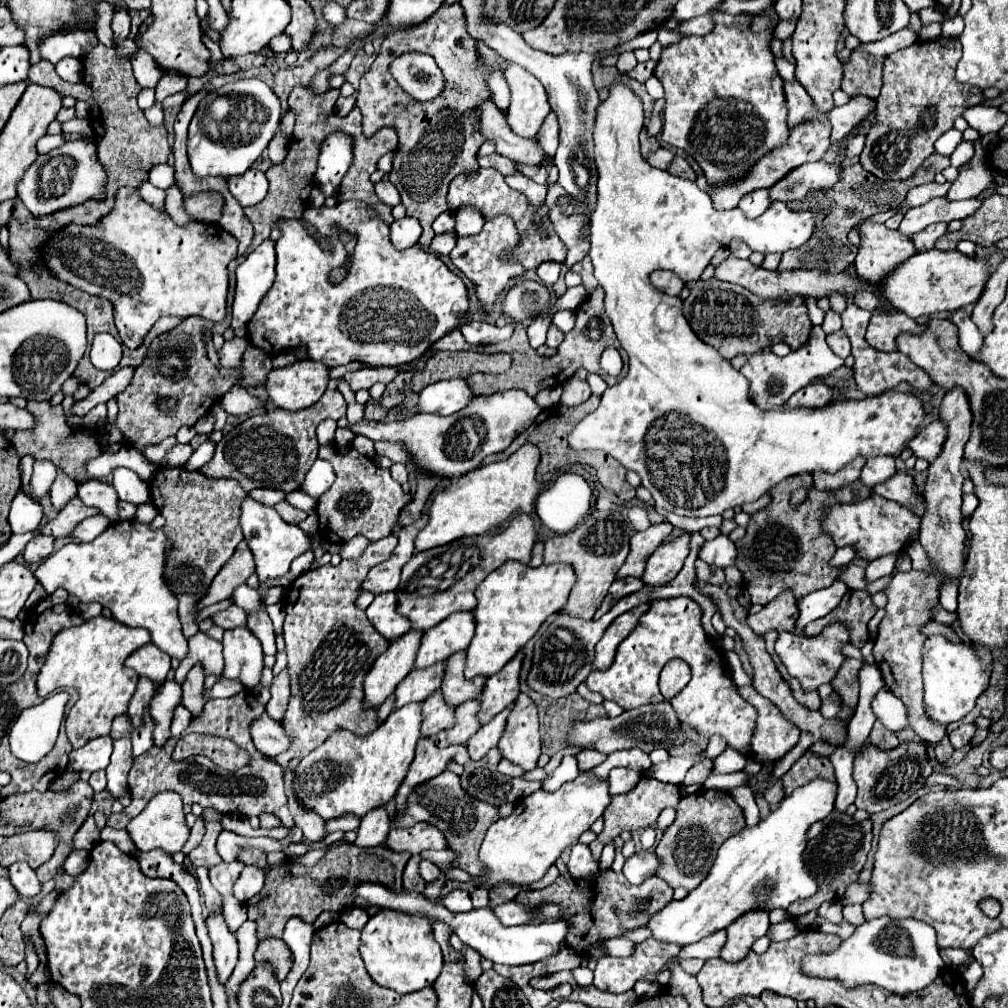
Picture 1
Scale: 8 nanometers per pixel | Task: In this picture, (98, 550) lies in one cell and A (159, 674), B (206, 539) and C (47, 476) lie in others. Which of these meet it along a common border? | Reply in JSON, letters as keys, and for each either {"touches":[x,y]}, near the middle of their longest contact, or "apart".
{"A":{"touches":[162,649]},"B":{"touches":[167,584]},"C":"apart"}

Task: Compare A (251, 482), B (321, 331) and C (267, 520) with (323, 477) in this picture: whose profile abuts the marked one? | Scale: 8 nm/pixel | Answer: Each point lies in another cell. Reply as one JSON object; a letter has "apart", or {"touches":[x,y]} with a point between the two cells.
{"A":{"touches":[307,472]},"B":"apart","C":"apart"}

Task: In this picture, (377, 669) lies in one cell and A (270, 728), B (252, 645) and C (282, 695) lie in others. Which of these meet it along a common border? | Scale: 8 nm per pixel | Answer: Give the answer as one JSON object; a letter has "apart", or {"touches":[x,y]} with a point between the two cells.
{"A":"apart","B":"apart","C":"apart"}

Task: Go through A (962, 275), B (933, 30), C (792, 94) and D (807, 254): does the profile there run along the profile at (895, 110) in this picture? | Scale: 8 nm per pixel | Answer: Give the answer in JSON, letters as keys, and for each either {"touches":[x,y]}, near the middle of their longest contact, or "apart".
{"A":"apart","B":{"touches":[929,40]},"C":"apart","D":{"touches":[893,179]}}

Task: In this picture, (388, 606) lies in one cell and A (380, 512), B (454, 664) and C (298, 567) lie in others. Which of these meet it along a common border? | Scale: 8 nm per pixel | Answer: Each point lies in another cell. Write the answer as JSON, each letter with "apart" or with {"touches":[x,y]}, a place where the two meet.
{"A":"apart","B":"apart","C":"apart"}

